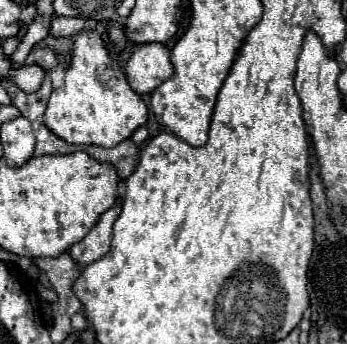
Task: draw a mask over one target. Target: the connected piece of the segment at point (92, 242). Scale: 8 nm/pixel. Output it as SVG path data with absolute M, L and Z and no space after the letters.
M121 199L117 201L115 207L111 207L107 213L101 215L101 219L97 221L97 225L91 229L91 233L75 243L71 249L69 249L69 255L71 259L79 265L79 267L85 267L97 259L101 259L103 255L107 255L109 251L109 245L111 245L111 231L113 231L113 223L117 219L117 213L121 209Z

